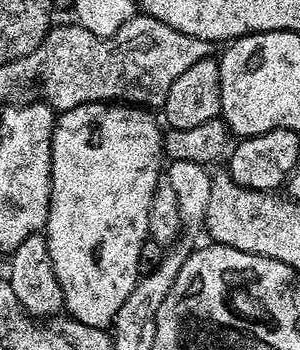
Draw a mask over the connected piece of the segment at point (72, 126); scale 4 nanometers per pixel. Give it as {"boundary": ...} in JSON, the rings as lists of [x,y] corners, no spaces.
{"boundary":[[[120,101],[110,103],[83,103],[69,111],[61,111],[56,117],[56,128],[52,134],[52,192],[50,193],[50,209],[48,222],[44,224],[43,234],[48,241],[50,261],[54,263],[54,273],[58,277],[58,285],[62,289],[64,298],[64,311],[71,318],[82,321],[82,325],[91,327],[111,328],[118,309],[122,309],[122,301],[130,297],[130,289],[134,289],[140,275],[138,257],[142,253],[142,245],[149,238],[148,218],[150,217],[150,201],[156,191],[156,184],[162,178],[162,163],[165,158],[162,127],[156,124],[156,119],[151,110],[139,105],[125,105]]]}

